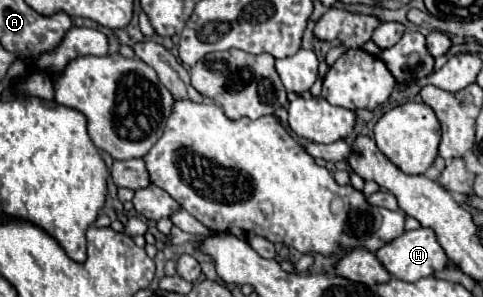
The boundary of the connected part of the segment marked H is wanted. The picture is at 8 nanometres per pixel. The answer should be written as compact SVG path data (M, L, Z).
M433 229L405 231L391 245L377 251L385 269L403 281L419 281L447 267L449 259Z

